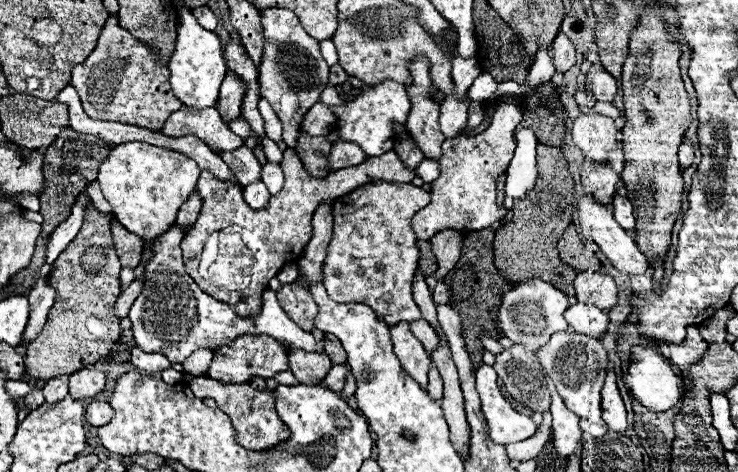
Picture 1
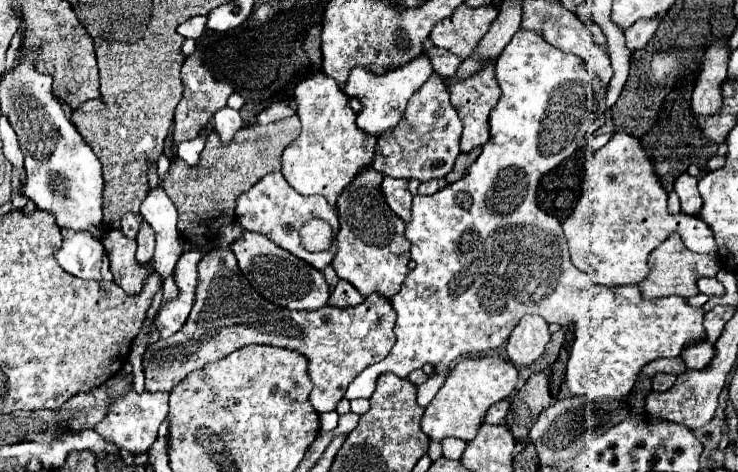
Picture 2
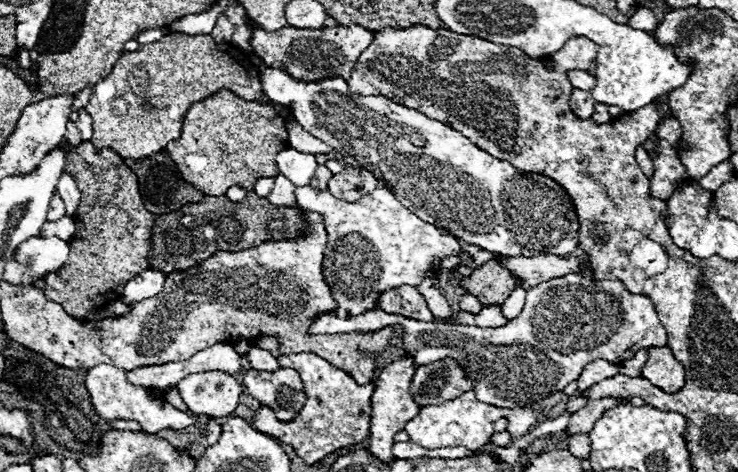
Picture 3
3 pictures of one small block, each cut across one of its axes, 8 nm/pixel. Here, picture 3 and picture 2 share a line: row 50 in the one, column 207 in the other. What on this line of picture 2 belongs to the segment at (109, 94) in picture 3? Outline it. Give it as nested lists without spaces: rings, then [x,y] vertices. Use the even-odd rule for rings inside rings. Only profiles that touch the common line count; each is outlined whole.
[[[296,116],[272,122],[268,126],[244,126],[230,142],[222,142],[216,130],[212,130],[206,136],[206,146],[196,166],[188,166],[184,160],[172,158],[172,164],[158,186],[164,188],[178,210],[178,232],[182,238],[192,240],[194,236],[202,236],[206,242],[214,244],[218,240],[220,228],[226,222],[236,220],[236,198],[250,190],[266,174],[280,170],[280,156],[284,148],[294,142],[298,130],[300,120]]]

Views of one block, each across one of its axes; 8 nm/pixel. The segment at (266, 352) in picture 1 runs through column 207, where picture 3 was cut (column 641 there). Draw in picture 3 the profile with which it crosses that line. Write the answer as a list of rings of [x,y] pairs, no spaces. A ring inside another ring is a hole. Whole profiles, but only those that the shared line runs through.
[[[668,346],[648,348],[648,362],[644,364],[640,376],[668,394],[674,394],[684,386],[684,366],[674,360],[674,354]]]

